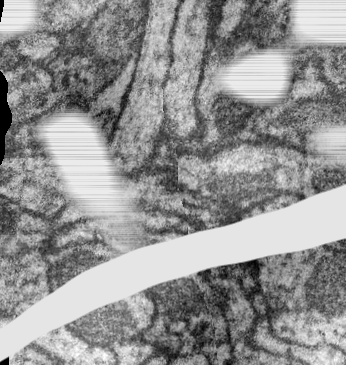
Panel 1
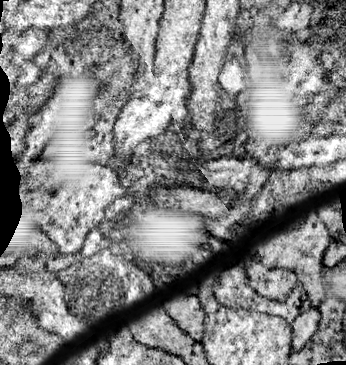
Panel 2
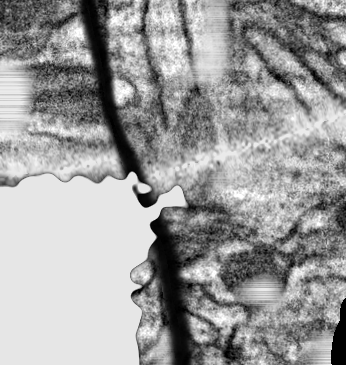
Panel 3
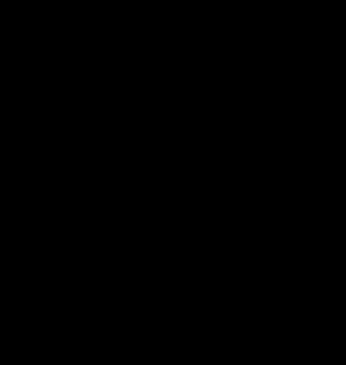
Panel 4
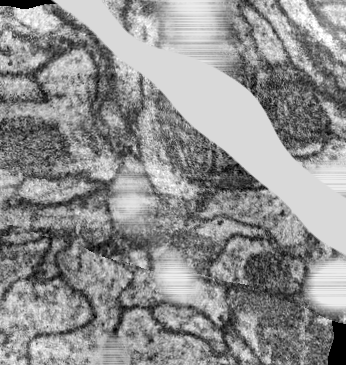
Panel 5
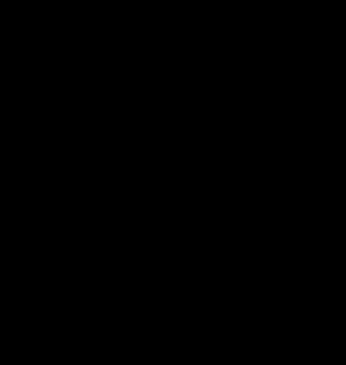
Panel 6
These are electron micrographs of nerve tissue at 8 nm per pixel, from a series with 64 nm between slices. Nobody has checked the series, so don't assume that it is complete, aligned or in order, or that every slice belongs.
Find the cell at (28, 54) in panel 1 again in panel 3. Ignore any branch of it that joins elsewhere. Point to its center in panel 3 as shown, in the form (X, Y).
(339, 32)

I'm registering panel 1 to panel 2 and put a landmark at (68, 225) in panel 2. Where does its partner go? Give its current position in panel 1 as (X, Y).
(63, 213)

